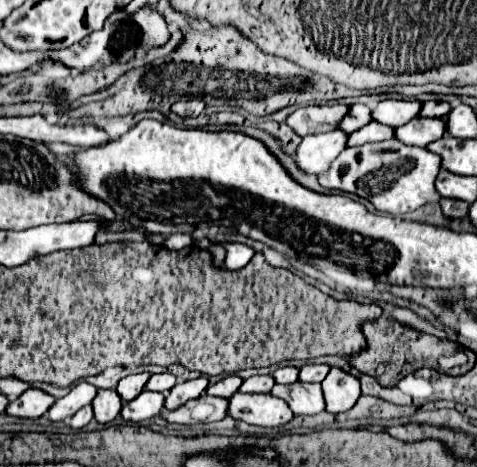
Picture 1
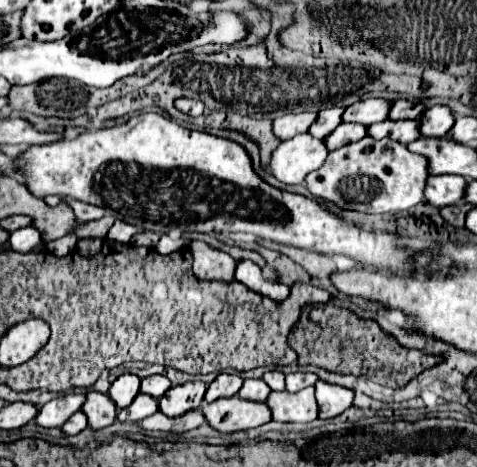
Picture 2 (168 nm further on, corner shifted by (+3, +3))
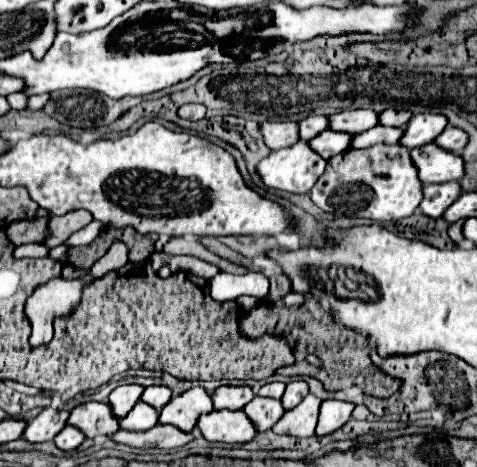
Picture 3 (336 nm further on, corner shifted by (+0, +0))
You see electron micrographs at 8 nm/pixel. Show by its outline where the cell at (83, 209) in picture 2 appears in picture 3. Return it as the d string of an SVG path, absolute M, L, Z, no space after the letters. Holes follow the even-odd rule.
M63 244L63 246L55 246L55 248L50 249L49 258L55 260L55 262L59 262L59 264L67 264L67 258L69 258L67 250L69 250L69 248L71 248L71 246L67 246L67 244Z

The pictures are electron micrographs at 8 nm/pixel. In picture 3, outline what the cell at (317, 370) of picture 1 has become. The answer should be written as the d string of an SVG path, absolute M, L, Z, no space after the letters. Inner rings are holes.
M293 380L293 382L289 382L289 384L287 384L287 390L285 390L283 398L281 398L283 408L285 408L285 410L287 410L287 408L295 408L295 404L299 404L299 400L303 400L307 394L309 394L307 382L303 382L303 380Z

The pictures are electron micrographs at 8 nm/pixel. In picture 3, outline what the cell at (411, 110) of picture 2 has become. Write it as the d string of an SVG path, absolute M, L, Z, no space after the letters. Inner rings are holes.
M385 110L379 114L379 124L383 126L405 126L411 120L413 112L409 110Z

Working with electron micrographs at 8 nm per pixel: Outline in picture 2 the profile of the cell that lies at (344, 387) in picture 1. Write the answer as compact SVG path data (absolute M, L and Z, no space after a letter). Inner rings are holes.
M324 381L316 383L316 401L318 401L318 417L320 419L332 419L340 413L344 413L354 399L354 391L340 387L340 385L330 385Z

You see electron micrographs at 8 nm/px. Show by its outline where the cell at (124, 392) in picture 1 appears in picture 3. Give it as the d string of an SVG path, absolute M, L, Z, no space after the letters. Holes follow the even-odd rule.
M123 384L123 386L117 386L111 394L109 394L109 404L113 408L113 414L117 418L123 418L131 412L131 408L139 402L141 394L143 394L143 386L139 384Z

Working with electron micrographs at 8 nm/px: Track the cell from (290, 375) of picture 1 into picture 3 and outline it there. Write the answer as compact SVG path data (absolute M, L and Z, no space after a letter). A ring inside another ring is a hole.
M269 382L259 390L259 396L269 396L269 398L281 398L285 390L283 382Z

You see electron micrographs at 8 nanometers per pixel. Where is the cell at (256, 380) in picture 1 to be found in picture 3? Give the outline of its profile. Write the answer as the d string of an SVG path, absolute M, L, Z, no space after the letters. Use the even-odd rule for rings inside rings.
M255 396L249 404L245 404L243 410L251 418L251 422L257 426L259 432L269 430L275 424L275 420L279 420L279 416L285 412L281 400L263 398L263 396Z

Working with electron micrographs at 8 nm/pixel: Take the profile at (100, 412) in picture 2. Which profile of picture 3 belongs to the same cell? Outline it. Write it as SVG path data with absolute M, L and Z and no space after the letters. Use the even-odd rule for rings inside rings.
M83 402L75 406L67 424L77 426L87 438L95 438L101 434L111 436L115 430L119 430L119 420L113 416L107 402Z

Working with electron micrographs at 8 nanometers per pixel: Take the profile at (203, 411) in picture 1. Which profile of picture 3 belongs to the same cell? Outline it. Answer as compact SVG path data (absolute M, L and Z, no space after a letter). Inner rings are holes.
M157 424L151 430L145 432L129 432L129 430L119 430L111 436L115 442L135 446L135 448L179 448L191 442L193 430L183 432L171 424Z

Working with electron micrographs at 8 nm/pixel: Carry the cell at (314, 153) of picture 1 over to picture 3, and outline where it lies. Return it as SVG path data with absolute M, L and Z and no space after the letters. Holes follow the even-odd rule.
M299 140L289 148L281 148L263 158L257 166L265 186L307 194L325 170L325 160L305 142Z

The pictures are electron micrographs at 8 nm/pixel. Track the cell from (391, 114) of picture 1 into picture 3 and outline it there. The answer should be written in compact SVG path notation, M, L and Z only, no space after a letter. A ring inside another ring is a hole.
M347 110L347 112L339 112L335 116L329 116L329 120L331 120L331 130L359 134L359 132L365 132L365 130L377 126L379 114L371 112L371 110Z

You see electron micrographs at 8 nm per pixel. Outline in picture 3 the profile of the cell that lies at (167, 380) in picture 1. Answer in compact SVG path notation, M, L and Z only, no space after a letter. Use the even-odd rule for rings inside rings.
M147 386L141 400L151 404L155 410L161 410L171 400L171 390L167 386Z

